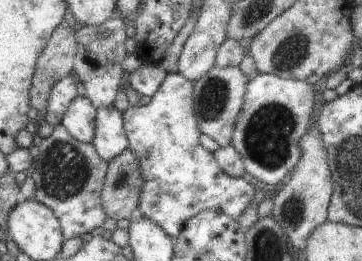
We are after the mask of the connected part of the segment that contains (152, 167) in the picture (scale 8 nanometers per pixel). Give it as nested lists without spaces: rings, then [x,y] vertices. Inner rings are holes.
[[[168,73],[147,105],[129,106],[122,117],[129,143],[128,148],[133,151],[138,160],[140,175],[143,179],[139,194],[139,210],[143,217],[158,224],[172,240],[181,232],[185,221],[202,210],[219,209],[237,221],[241,212],[251,204],[256,194],[255,186],[243,177],[235,178],[223,172],[213,153],[207,151],[199,142],[201,125],[196,119],[192,82],[185,79],[181,73]]]

